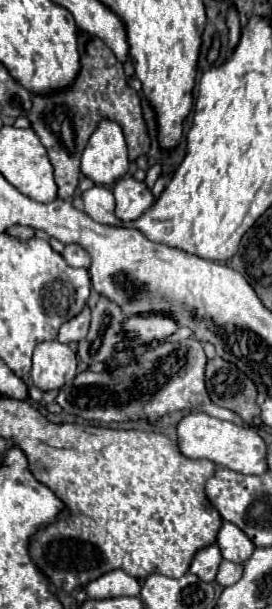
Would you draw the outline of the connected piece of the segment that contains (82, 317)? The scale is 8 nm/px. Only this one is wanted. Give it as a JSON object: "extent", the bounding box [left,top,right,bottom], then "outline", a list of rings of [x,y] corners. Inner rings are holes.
{"extent":[57,306,91,344],"outline":[[[85,306],[75,318],[71,318],[69,322],[65,322],[61,326],[57,340],[63,344],[79,342],[81,338],[85,338],[85,332],[89,330],[89,320],[91,320],[91,310],[89,310],[89,306]]]}

